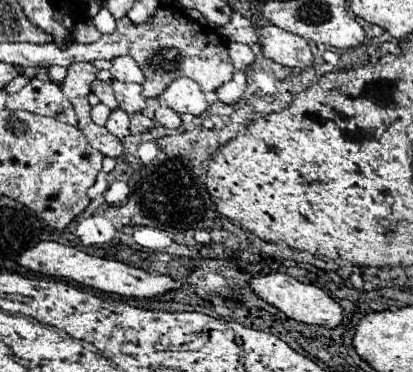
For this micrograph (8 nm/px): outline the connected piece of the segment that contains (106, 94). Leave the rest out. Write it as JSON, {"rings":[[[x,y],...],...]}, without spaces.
{"rings":[[[95,80],[93,84],[91,84],[91,92],[105,104],[105,106],[109,106],[111,110],[115,110],[117,108],[117,100],[115,100],[115,96],[113,96],[113,90],[111,90],[111,86],[107,84],[107,82],[101,82],[101,80]]]}

